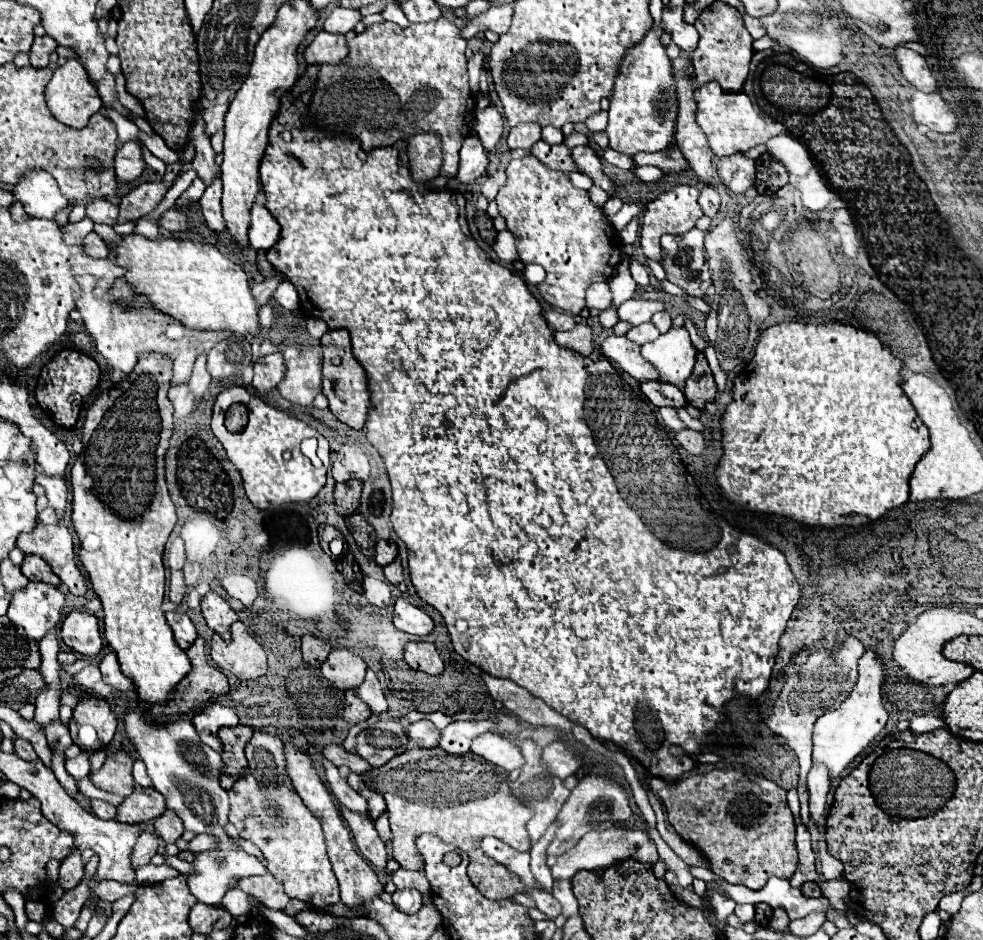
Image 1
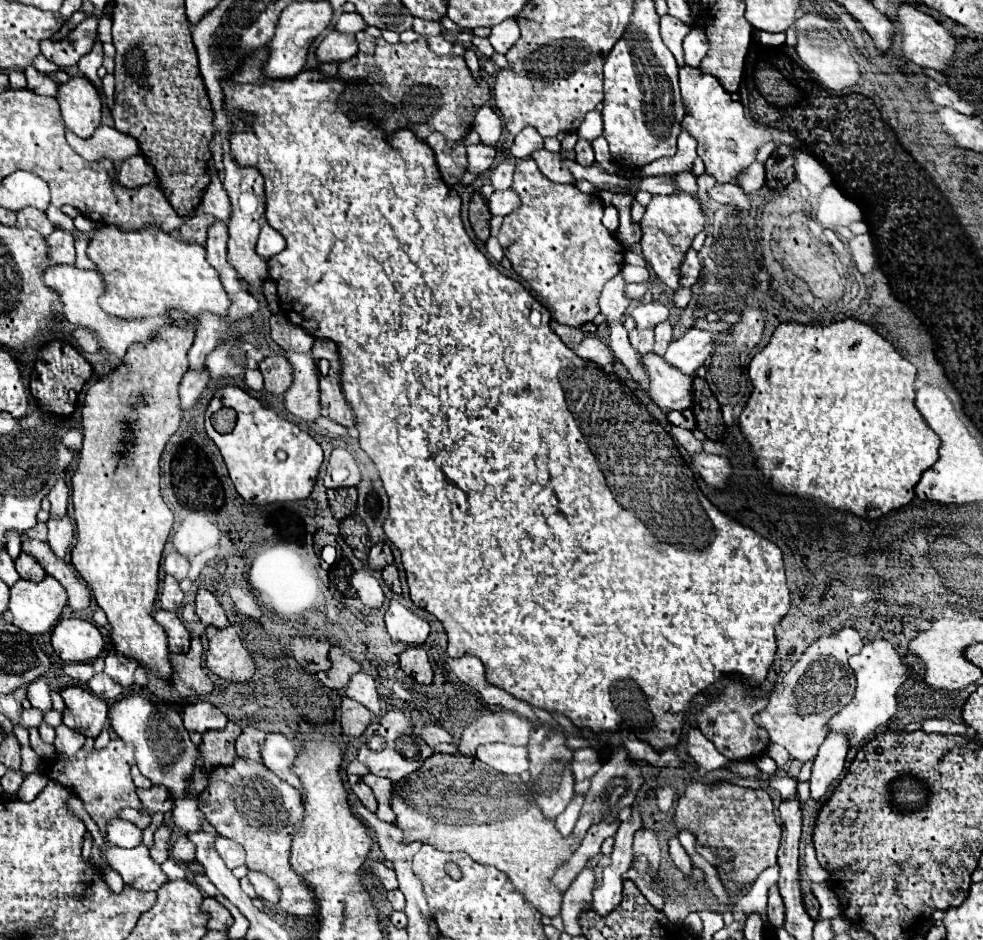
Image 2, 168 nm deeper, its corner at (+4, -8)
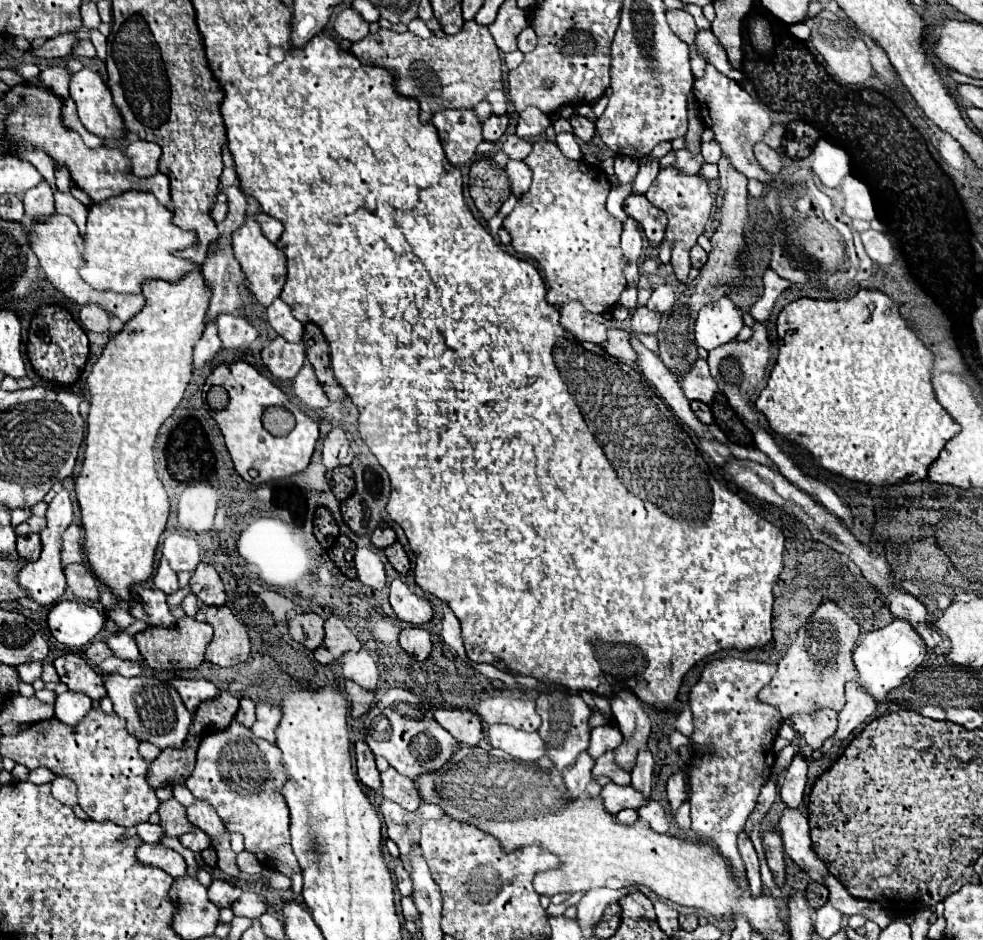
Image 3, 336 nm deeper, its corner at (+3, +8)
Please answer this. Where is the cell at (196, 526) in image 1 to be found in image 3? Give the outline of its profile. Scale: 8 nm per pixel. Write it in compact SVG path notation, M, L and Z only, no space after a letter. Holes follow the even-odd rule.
M208 482L190 484L178 502L178 522L192 532L206 532L214 524L218 494Z

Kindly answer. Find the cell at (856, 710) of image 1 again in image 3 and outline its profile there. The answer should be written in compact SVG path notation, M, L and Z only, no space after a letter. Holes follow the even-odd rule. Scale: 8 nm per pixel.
M892 620L888 626L880 630L868 632L862 642L854 648L852 660L858 668L858 684L864 692L868 692L876 702L884 700L886 694L902 684L902 680L920 666L920 662L926 656L926 644L924 640L916 634L914 628L908 626L906 620Z

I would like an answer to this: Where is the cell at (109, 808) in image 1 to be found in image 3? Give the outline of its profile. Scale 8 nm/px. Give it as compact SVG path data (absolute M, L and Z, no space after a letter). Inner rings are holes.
M140 822L140 824L136 824L136 830L138 830L138 836L140 836L144 842L150 842L150 844L156 844L156 842L164 836L162 828L156 826L156 824L150 824L150 822Z

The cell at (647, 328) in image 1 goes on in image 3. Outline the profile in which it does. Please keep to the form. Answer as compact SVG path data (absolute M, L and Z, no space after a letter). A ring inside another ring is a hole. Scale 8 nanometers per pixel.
M640 306L632 312L632 330L636 334L656 334L660 324L660 312L648 310L646 306Z

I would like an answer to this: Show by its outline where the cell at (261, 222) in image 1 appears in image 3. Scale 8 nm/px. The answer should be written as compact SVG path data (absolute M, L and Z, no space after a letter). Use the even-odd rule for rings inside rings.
M258 212L258 214L256 214L256 220L258 220L264 236L266 236L270 242L276 242L276 240L282 236L282 224L280 224L276 218L272 218L272 216L264 214L264 212Z

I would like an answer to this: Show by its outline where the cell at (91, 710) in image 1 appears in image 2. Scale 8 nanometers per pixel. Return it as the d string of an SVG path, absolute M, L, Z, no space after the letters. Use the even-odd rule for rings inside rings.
M81 686L63 688L61 696L65 700L63 724L85 736L97 738L107 722L107 704Z

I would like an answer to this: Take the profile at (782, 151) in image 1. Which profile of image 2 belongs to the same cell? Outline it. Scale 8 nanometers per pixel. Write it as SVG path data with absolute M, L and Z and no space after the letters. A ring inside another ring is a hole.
M797 152L795 154L795 172L797 172L797 180L807 186L807 190L817 196L823 192L823 188L833 184L833 178L829 174L829 170L811 154L807 152Z

